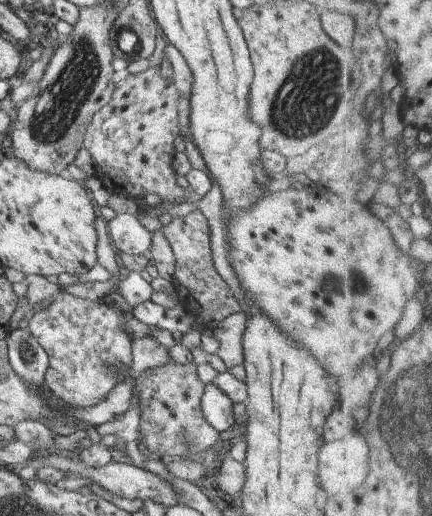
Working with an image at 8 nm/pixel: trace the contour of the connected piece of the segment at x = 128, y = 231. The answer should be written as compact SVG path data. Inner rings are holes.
M117 213L106 223L108 237L113 242L117 253L125 252L138 255L148 255L151 244L151 233L147 232L135 218L135 215Z

